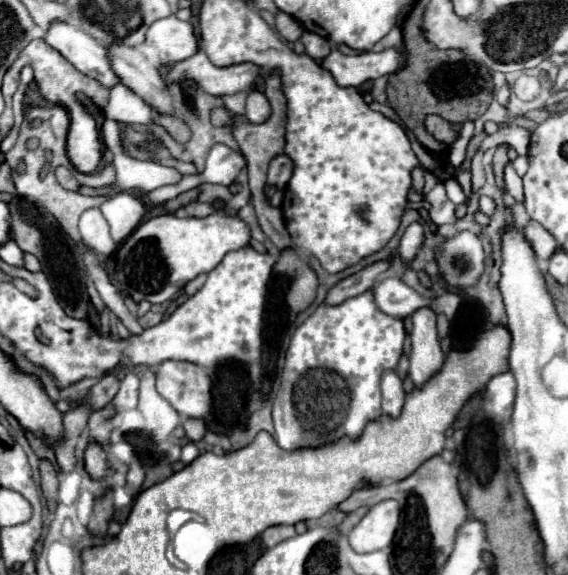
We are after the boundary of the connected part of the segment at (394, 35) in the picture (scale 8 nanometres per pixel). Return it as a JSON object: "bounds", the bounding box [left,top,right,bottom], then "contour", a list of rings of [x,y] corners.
{"bounds":[374,28,404,52],"contour":[[[392,28],[376,46],[374,50],[376,52],[382,52],[382,50],[388,50],[388,48],[398,48],[400,52],[404,52],[404,44],[402,44],[402,30],[400,28]]]}

